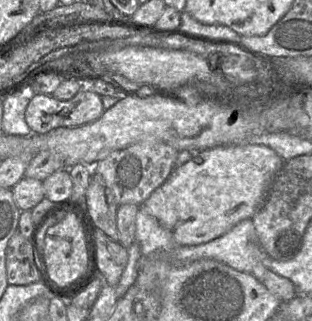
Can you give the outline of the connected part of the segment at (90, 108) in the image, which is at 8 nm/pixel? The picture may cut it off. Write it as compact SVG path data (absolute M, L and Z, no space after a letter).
M87 87L72 99L61 101L46 94L33 94L25 121L34 134L46 134L59 127L78 127L99 119L104 112L102 98Z

